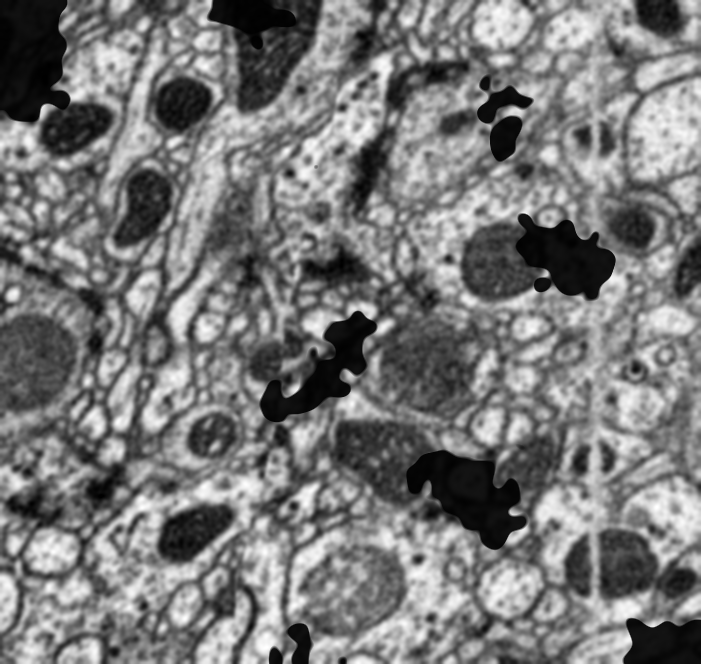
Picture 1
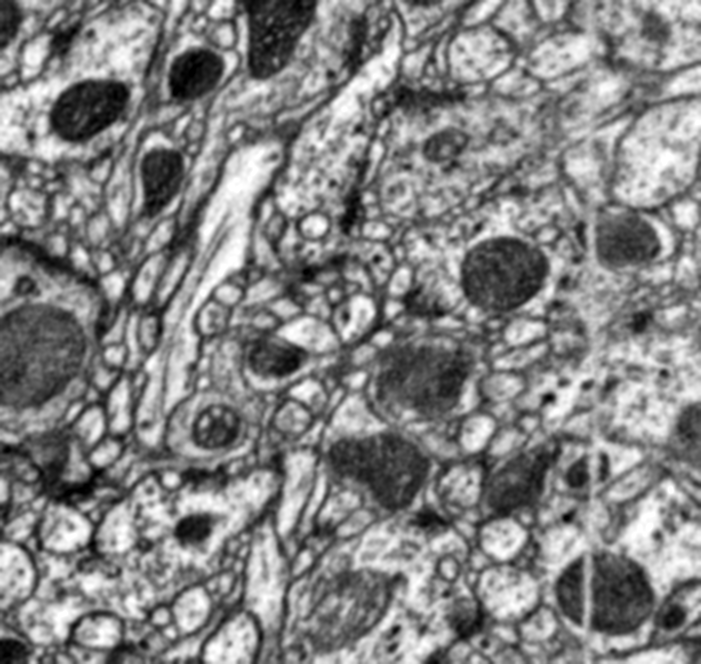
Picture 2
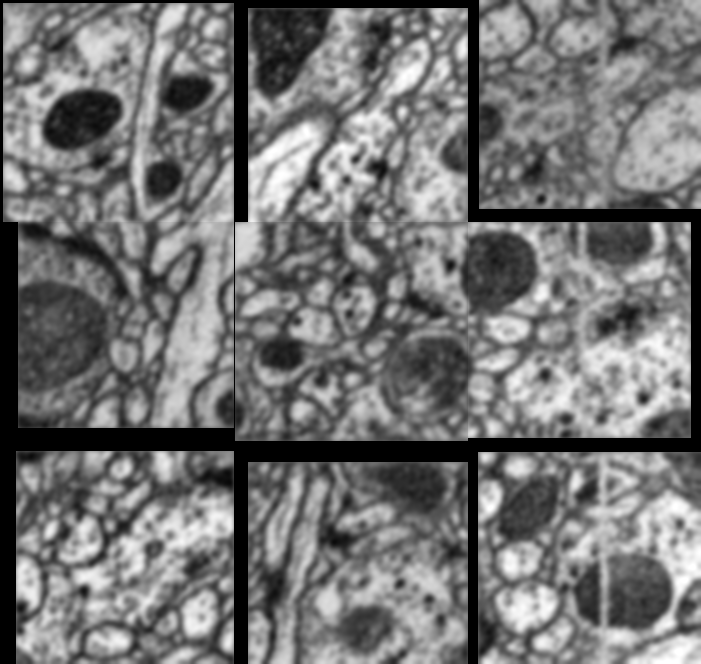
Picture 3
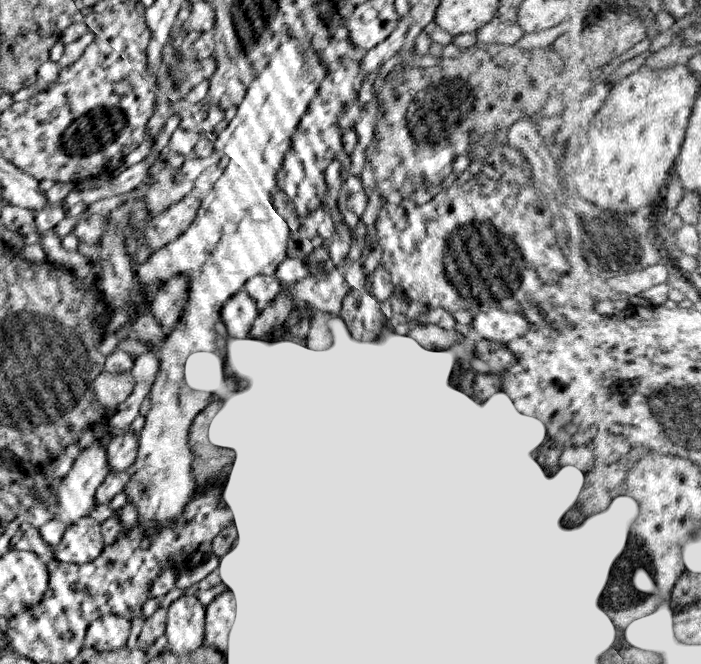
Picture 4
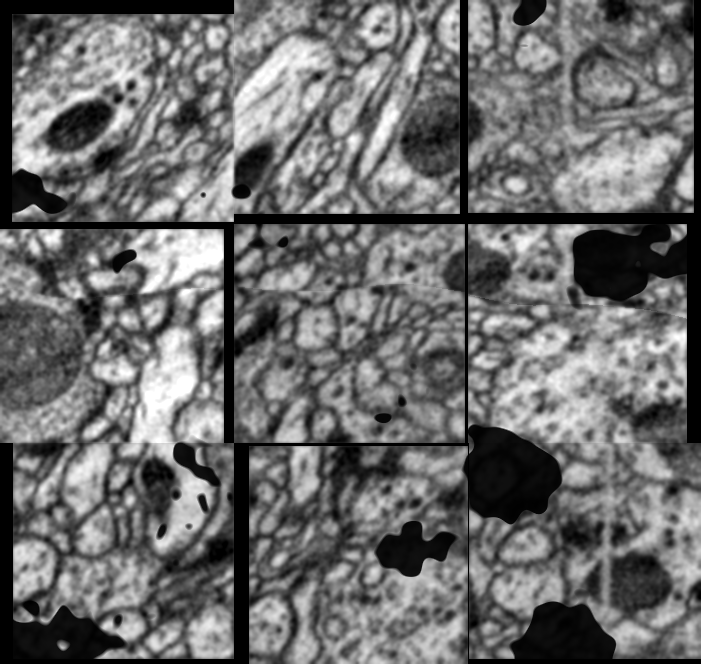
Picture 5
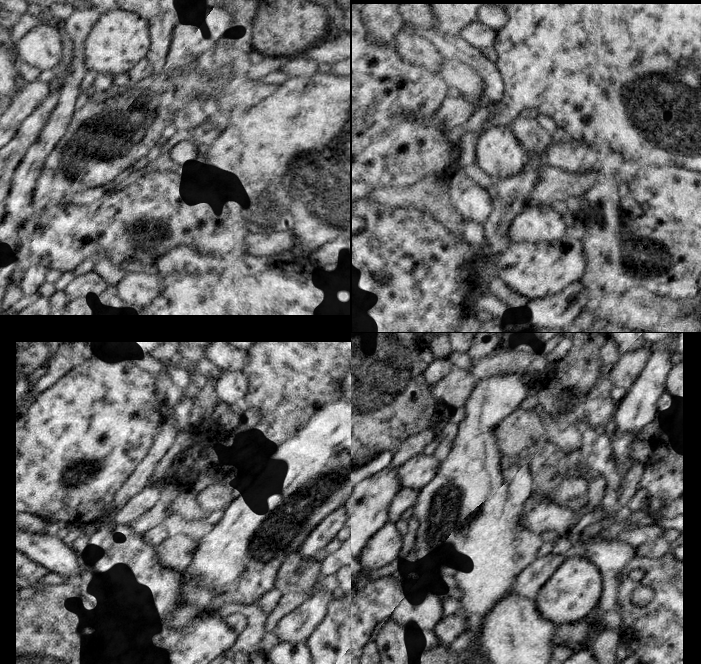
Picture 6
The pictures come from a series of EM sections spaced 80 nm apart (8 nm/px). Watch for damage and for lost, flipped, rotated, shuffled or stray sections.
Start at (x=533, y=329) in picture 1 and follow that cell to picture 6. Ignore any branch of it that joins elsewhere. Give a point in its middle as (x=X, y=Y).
(x=139, y=288)

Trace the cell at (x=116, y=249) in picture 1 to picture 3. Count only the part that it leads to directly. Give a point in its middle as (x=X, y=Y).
(x=158, y=183)

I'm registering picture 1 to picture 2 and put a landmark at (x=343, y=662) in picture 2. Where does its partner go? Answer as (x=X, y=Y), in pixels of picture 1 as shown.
(x=347, y=645)

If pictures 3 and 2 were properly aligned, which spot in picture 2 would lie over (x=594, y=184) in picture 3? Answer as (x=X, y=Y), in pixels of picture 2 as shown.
(x=581, y=202)

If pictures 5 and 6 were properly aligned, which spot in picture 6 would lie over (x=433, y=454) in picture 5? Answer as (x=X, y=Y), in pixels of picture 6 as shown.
(x=423, y=110)

